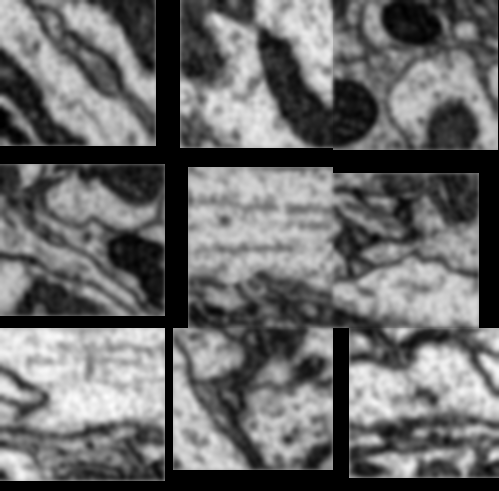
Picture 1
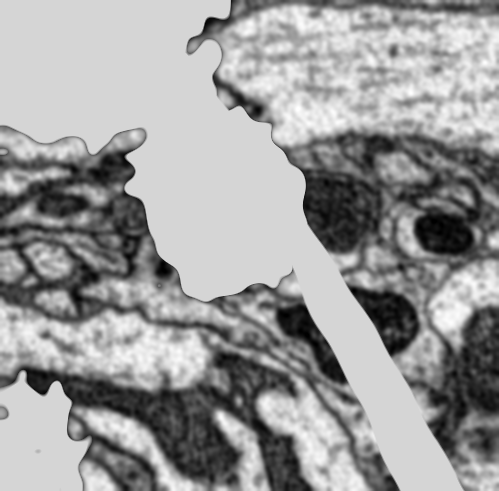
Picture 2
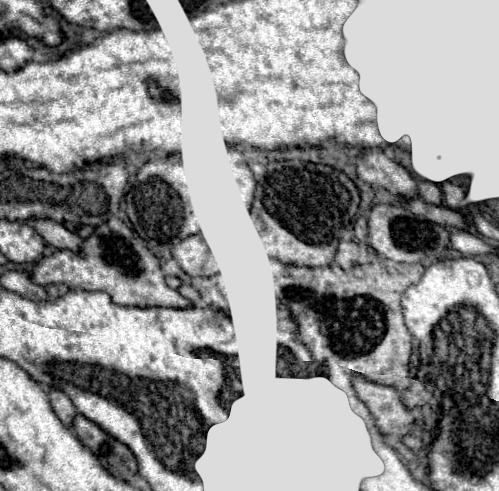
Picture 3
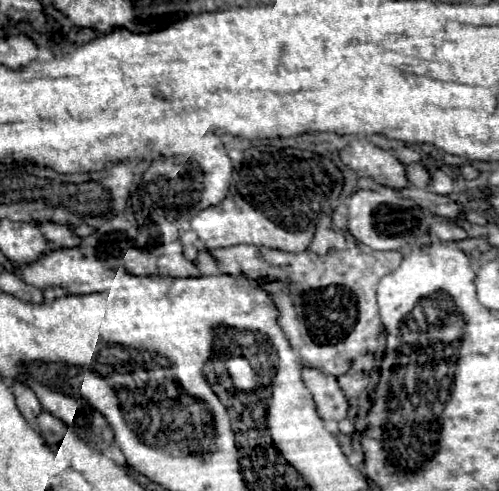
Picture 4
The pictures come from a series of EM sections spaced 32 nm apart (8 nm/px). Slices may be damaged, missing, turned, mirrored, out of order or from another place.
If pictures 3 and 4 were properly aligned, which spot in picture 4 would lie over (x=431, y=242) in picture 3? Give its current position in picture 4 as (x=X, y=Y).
(x=414, y=229)

